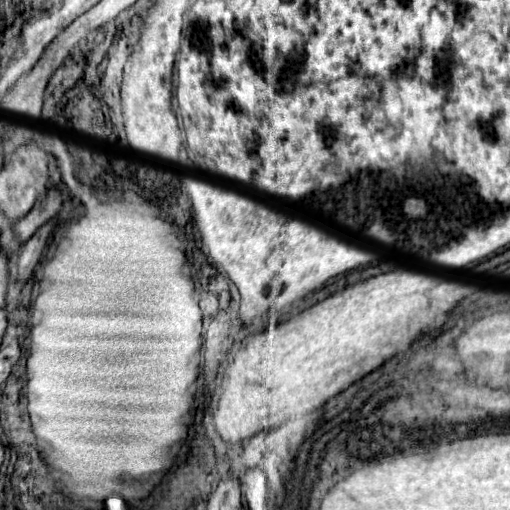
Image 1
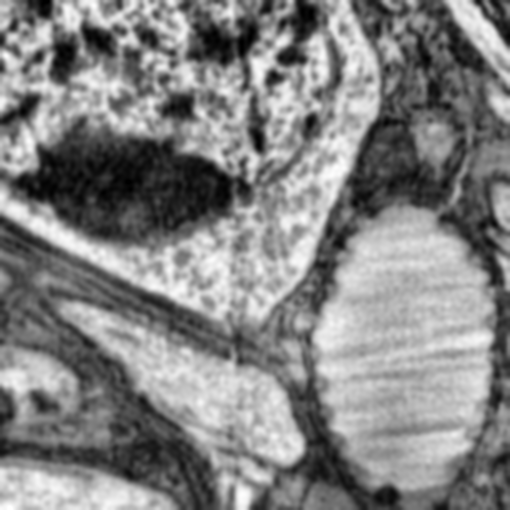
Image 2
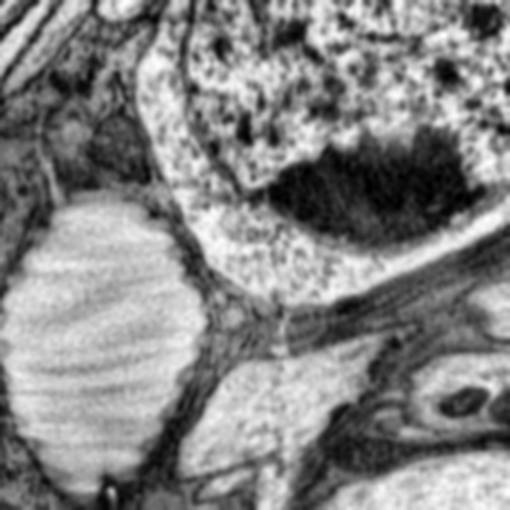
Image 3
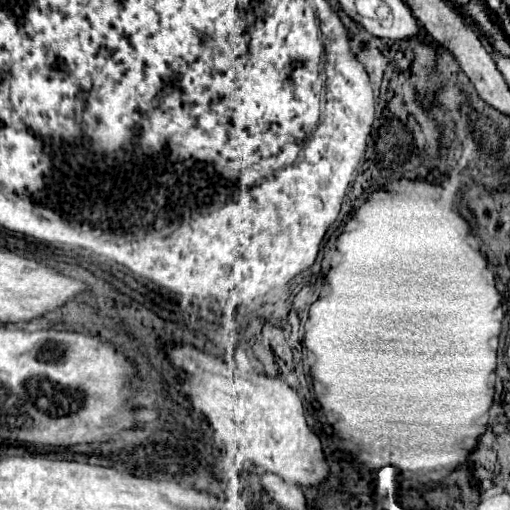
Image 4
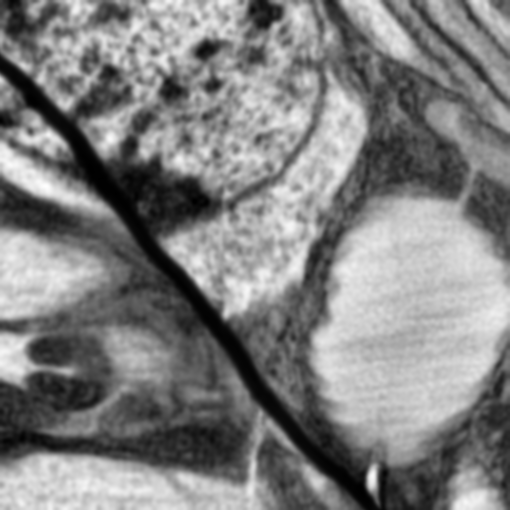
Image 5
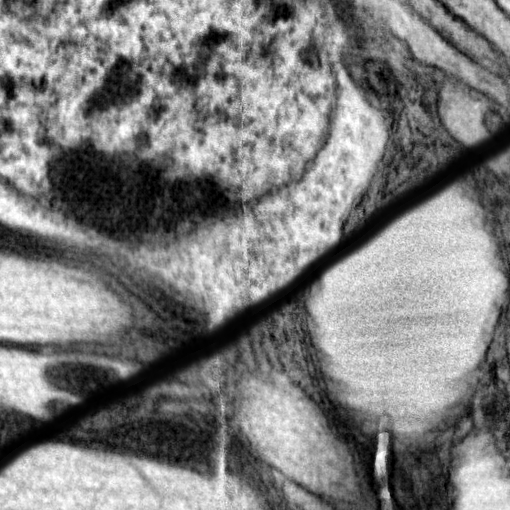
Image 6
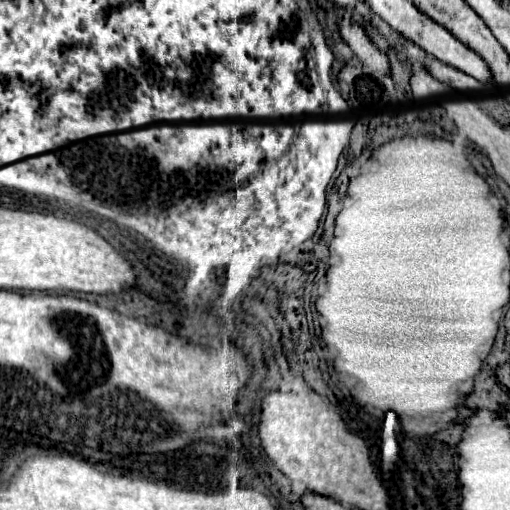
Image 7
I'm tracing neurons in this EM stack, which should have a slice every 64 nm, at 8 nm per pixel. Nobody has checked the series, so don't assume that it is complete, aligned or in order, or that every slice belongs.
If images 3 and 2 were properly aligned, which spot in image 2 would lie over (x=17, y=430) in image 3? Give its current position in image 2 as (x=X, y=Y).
(x=483, y=421)

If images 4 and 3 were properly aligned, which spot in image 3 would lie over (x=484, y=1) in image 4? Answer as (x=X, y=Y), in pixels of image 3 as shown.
(x=16, y=2)

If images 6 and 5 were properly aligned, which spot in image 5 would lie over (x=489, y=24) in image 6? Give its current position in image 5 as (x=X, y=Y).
(x=462, y=33)

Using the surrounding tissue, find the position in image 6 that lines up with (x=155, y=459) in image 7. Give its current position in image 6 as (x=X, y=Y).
(x=143, y=432)

